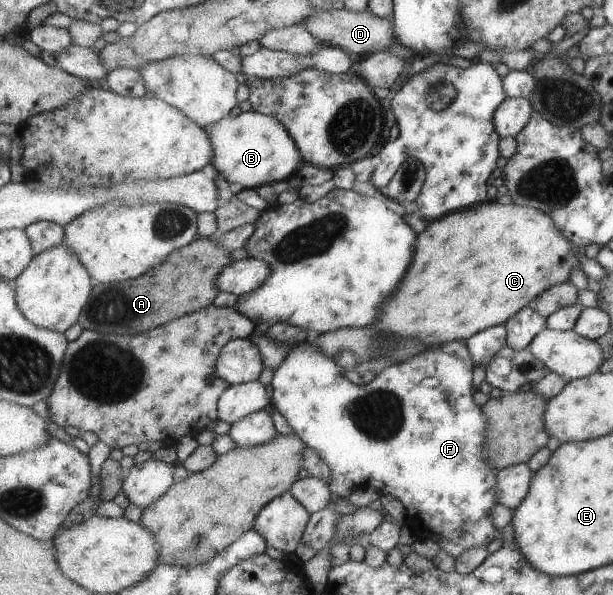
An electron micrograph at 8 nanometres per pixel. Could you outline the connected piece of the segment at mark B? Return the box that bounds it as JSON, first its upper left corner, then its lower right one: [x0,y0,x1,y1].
[205,110,306,188]

